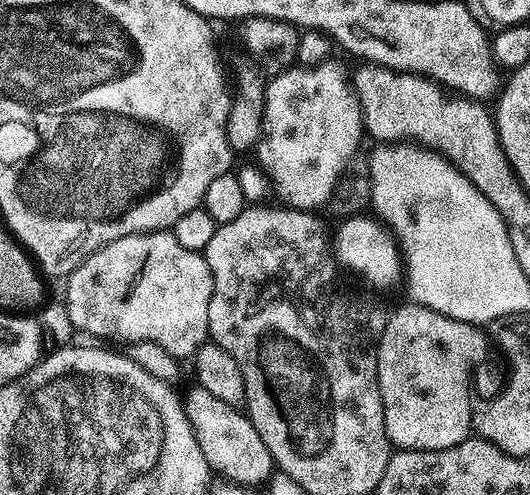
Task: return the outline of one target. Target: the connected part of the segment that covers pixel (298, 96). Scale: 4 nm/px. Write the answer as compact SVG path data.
M336 60L316 65L297 63L275 74L264 91L262 135L254 157L271 188L273 185L284 200L281 202L294 209L316 211L319 205L329 204L344 177L344 168L360 145L360 136L366 133L350 69L348 73L347 67Z

